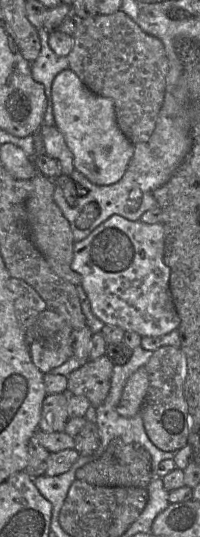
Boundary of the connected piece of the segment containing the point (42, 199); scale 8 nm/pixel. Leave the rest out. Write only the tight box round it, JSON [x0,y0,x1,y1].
[26,172,81,286]

